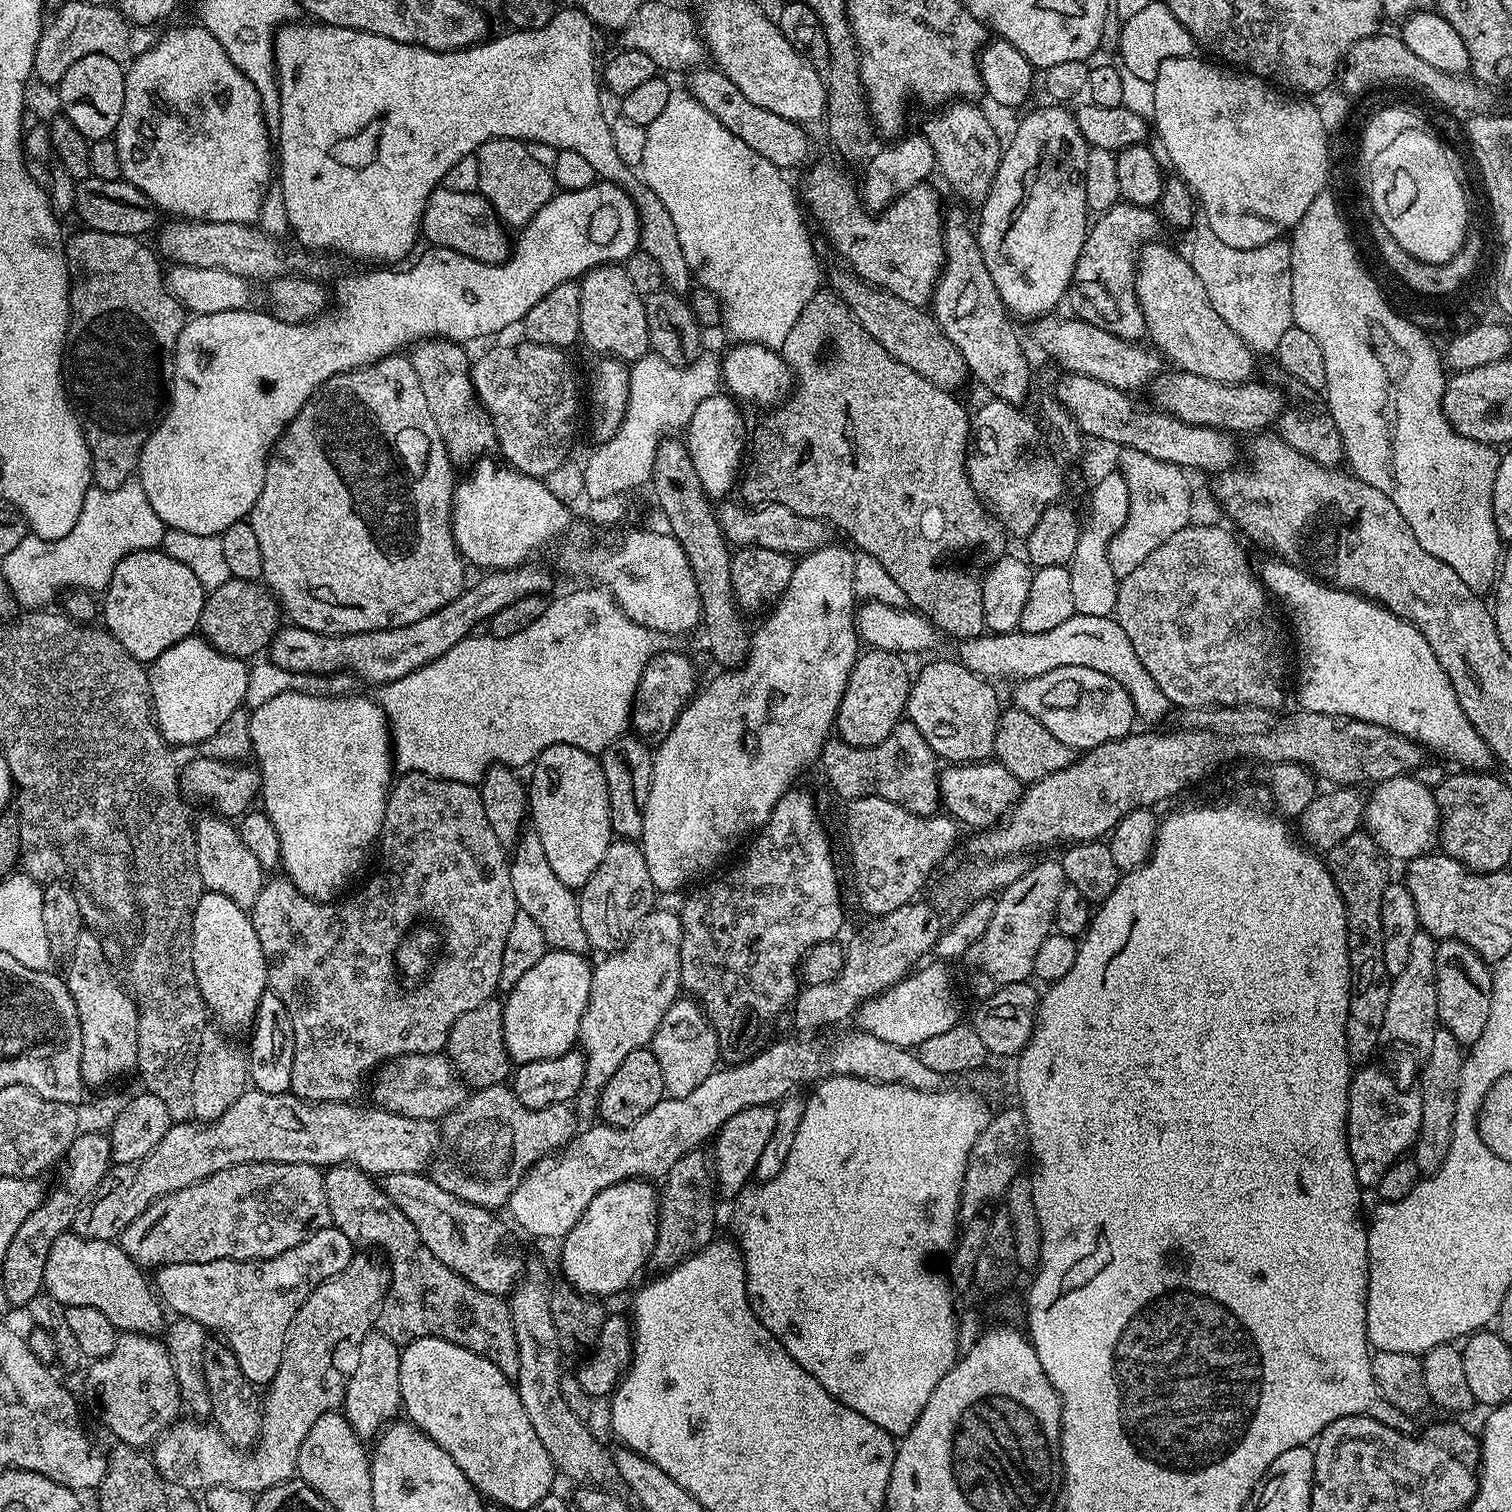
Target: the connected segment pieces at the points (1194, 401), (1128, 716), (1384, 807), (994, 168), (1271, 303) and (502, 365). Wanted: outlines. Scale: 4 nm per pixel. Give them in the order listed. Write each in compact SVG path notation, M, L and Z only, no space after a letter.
M1172 370L1172 373L1161 374L1152 381L1150 393L1152 392L1151 403L1159 411L1168 413L1169 416L1178 418L1187 424L1202 426L1203 428L1219 428L1222 432L1237 434L1236 432L1248 432L1247 434L1260 434L1271 429L1282 412L1285 411L1284 396L1276 388L1268 384L1256 384L1257 382L1245 382L1242 384L1219 384L1210 378L1202 378L1198 374L1190 374L1179 370Z
M1064 666L1019 681L1015 686L1015 707L1038 718L1038 722L1058 738L1058 742L1073 750L1097 748L1111 740L1122 740L1133 731L1132 720L1137 719L1130 694L1126 694L1114 678L1098 674L1098 670L1086 666Z
M1409 774L1379 781L1371 792L1364 805L1364 824L1368 835L1378 842L1385 856L1393 861L1407 862L1429 855L1437 847L1440 811L1433 789L1422 786L1415 775Z
M952 102L941 107L937 116L925 122L922 134L930 142L936 155L936 166L939 175L944 175L952 192L965 205L983 204L990 194L990 186L994 182L994 174L998 174L998 166L1002 155L1002 140L996 128L984 117L984 112L972 102Z
M1203 218L1195 221L1192 234L1195 239L1188 259L1191 268L1201 279L1215 313L1234 334L1246 342L1253 353L1275 353L1286 330L1293 327L1291 243L1281 238L1254 248L1228 246L1211 229L1210 222Z
M508 344L505 348L492 348L471 365L472 389L496 431L498 452L518 472L528 476L546 478L552 471L567 463L572 456L572 439L576 436L576 415L582 412L579 396L582 388L576 385L572 364L565 353L548 344Z

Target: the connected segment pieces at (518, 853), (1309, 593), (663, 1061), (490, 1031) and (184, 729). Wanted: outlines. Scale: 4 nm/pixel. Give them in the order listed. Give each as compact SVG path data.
M535 830L525 831L517 839L508 869L510 882L514 886L517 909L530 914L530 918L538 922L538 927L542 929L542 935L545 936L549 949L557 952L587 953L590 945L586 938L586 930L582 930L577 893L562 882L558 882L558 874L554 874L550 861L546 858L546 850L542 850L542 838L538 838Z
M1271 558L1265 562L1261 568L1258 568L1258 576L1262 581L1269 597L1276 600L1292 615L1292 628L1296 631L1296 668L1300 671L1300 705L1299 707L1305 712L1317 712L1318 714L1330 714L1331 716L1349 716L1362 722L1374 722L1378 726L1386 726L1406 738L1416 741L1421 748L1429 753L1437 752L1445 761L1453 760L1454 763L1460 764L1464 770L1488 770L1491 764L1494 764L1492 751L1486 746L1486 742L1478 734L1478 730L1466 718L1466 714L1460 705L1458 694L1438 658L1434 658L1434 650L1430 650L1430 642L1418 631L1410 622L1406 622L1401 616L1396 616L1390 609L1382 604L1377 604L1375 600L1366 600L1356 592L1343 592L1341 588L1330 588L1327 583L1321 582L1314 576L1308 575L1301 568L1290 566L1285 560Z
M678 998L662 1014L658 1030L650 1045L654 1058L658 1058L658 1067L662 1070L664 1091L671 1099L686 1098L686 1094L698 1090L706 1078L716 1071L721 1063L720 1043L714 1026L709 1022L703 1008L691 998Z
M493 998L482 1002L478 1010L462 1014L450 1026L446 1055L456 1070L456 1075L464 1081L469 1089L479 1090L495 1084L504 1084L514 1071L514 1062L508 1057L504 1031L502 1030L503 1003Z
M199 634L187 636L182 642L170 646L148 668L148 681L152 691L152 715L160 735L173 746L198 746L234 710L244 704L248 685L249 665L242 660L214 650Z

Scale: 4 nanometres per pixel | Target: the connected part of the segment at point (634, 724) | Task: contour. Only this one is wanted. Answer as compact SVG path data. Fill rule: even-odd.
M664 650L653 656L642 670L642 678L638 682L638 690L632 703L630 724L635 735L648 742L663 738L672 729L674 722L680 717L680 712L687 707L697 691L696 668L682 653Z

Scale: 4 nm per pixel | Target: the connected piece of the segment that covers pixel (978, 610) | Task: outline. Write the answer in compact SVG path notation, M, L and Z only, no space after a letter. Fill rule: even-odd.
M821 290L814 294L814 298L804 307L798 322L794 322L790 334L786 334L786 342L782 349L784 363L788 365L791 375L794 377L794 388L796 393L785 402L781 408L773 407L767 413L768 417L756 428L756 437L750 440L750 456L752 461L747 461L742 472L742 479L738 484L739 499L748 506L759 506L762 504L777 504L786 506L786 510L794 510L794 514L802 514L810 518L819 518L827 522L833 529L841 528L865 556L873 556L890 578L898 582L902 594L906 594L908 604L920 615L925 616L935 628L941 633L953 636L956 642L972 640L975 636L983 636L986 632L983 616L981 576L985 571L986 564L976 560L979 552L988 552L991 548L1000 548L1006 541L1005 533L1002 531L995 519L986 511L976 491L968 481L968 454L970 451L970 412L967 412L958 401L955 400L951 391L939 388L922 378L914 370L902 366L870 334L859 325L858 321L848 311L847 306L839 296L831 290ZM829 340L832 343L832 365L824 369L820 361L820 355L824 352L824 343Z

